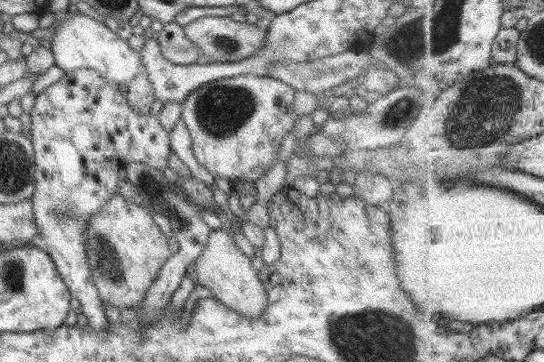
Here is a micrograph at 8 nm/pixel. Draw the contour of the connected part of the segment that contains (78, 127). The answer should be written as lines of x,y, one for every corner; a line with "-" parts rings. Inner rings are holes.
77,69
75,71
64,72
63,76
59,78
57,82
53,82
53,84
50,84
45,90
42,90
39,94
35,95
33,107
31,108
29,115
31,119
30,142
32,150
34,151
35,172
35,187
31,197
29,197
29,201
32,203
33,223
35,223
35,229
37,229
37,240
33,240
31,246
43,251
49,259
51,259
51,263
53,263
53,267
55,267
55,273
57,273
57,276
59,276
62,283
65,283
70,298
77,299
79,302
81,313
83,314
83,317
87,319
86,326
91,331
104,331
106,325
108,325
107,319
103,314
104,307
99,300
95,286
93,286
91,270
89,270
89,265
87,265
87,258
85,258
85,225
87,225
87,221
89,221
89,217
93,215
93,212
96,212
98,207
118,190
119,180
117,179
117,171
119,171
119,167
123,167
124,165
133,162
147,164
149,167
153,167
153,169
160,171
166,167
166,159
170,152
168,132
160,126
160,123
155,116
149,114
141,115
140,113
133,111
126,102
126,96
118,90
118,86
115,85
113,81
107,81
107,79
99,77
90,69

